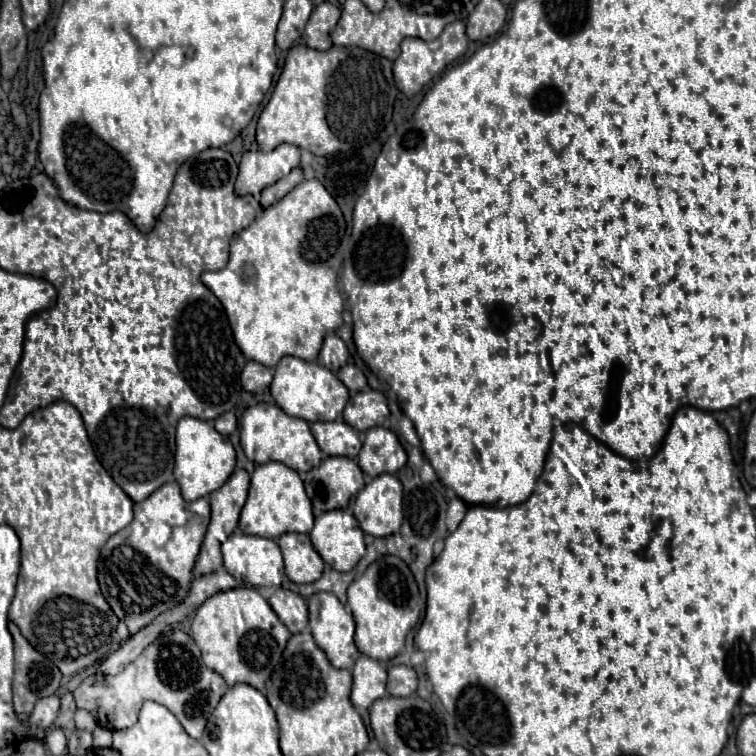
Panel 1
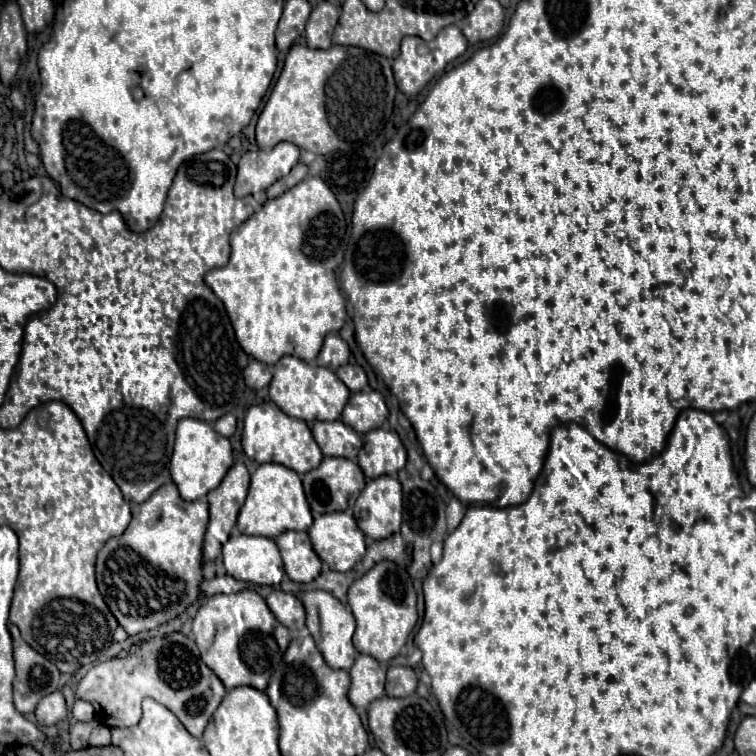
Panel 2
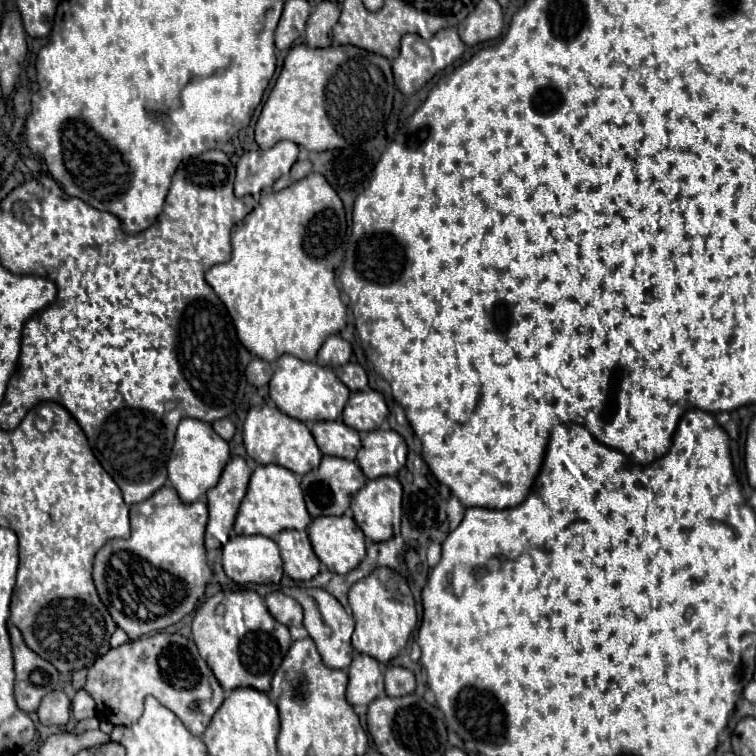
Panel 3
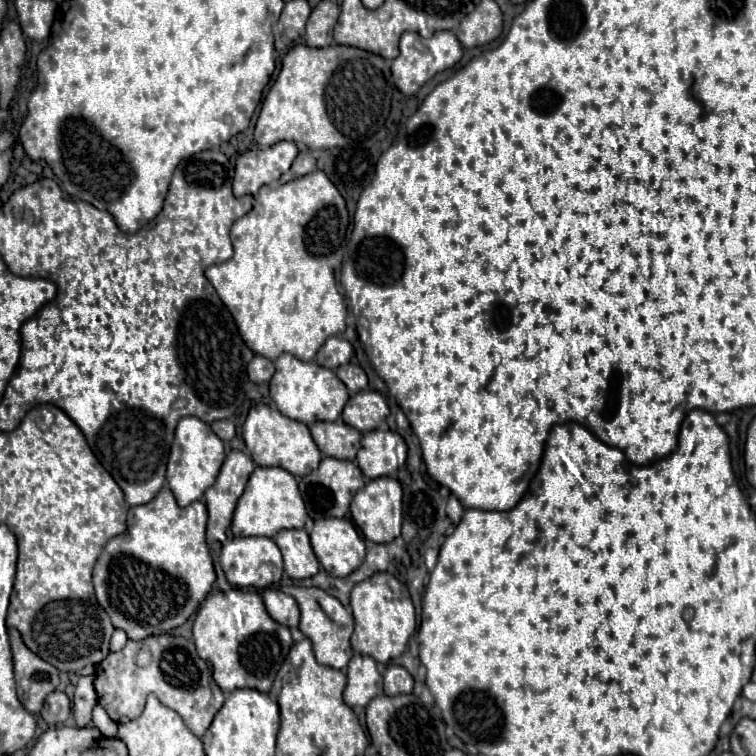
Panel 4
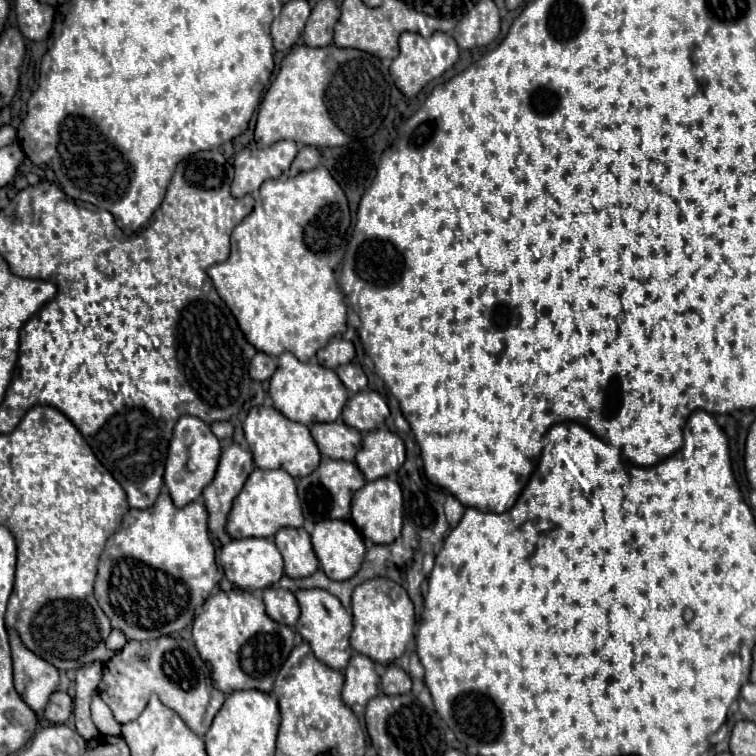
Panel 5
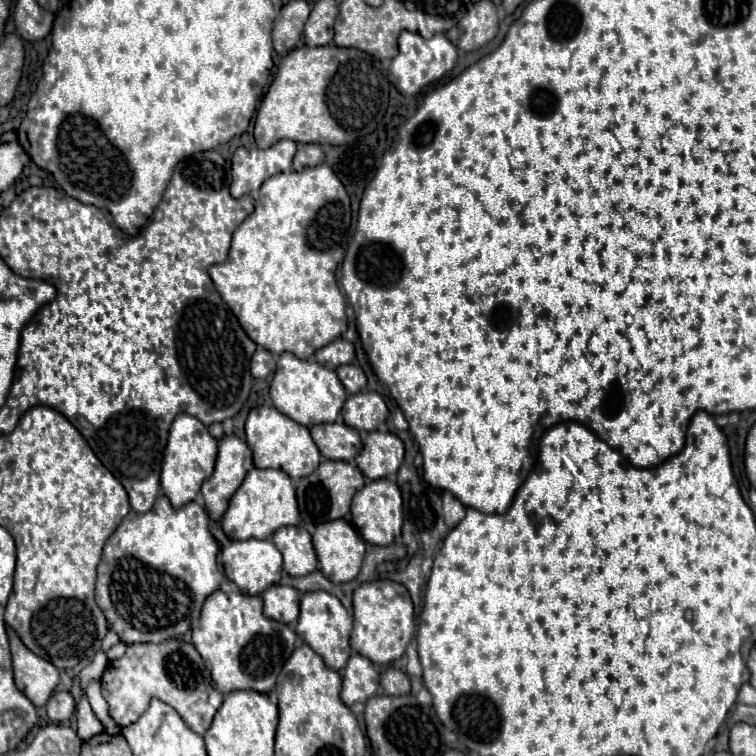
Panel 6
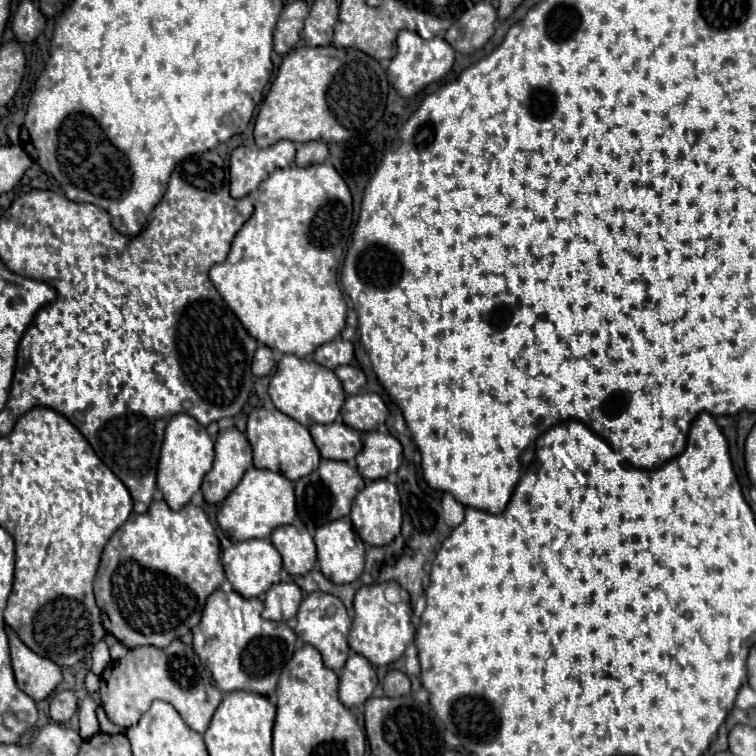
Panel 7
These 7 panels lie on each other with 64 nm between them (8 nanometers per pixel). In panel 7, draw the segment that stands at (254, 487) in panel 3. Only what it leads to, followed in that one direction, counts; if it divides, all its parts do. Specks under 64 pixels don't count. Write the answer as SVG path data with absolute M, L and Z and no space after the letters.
M250 468L218 508L218 524L222 532L230 540L268 538L278 526L292 524L296 518L296 500L292 488L292 482L280 472Z

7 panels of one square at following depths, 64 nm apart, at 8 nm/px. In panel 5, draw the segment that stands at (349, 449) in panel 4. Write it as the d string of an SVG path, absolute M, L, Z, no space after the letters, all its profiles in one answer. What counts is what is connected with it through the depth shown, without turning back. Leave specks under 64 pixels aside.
M342 420L322 422L312 426L312 438L322 456L352 462L360 448L360 432L346 426Z

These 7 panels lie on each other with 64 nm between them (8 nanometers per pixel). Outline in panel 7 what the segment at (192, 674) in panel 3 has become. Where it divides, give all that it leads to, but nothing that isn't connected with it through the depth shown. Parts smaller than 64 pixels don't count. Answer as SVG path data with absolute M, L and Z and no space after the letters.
M172 640L172 644L168 644L166 648L156 646L132 648L124 658L110 662L100 676L100 694L104 700L106 716L114 724L130 728L150 708L152 700L164 700L178 710L182 720L194 732L204 734L222 700L218 692L206 690L204 676L206 668L202 666L198 654L194 652L192 646L186 646L180 640Z

